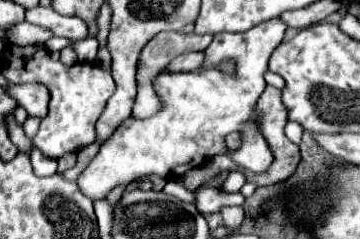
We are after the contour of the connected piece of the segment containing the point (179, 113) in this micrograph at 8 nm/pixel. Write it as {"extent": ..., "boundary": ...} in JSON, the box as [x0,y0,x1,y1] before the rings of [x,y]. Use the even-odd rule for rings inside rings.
{"extent":[77,18,287,200],"boundary":[[[271,18],[247,32],[215,34],[213,42],[205,52],[203,72],[161,72],[159,76],[155,76],[153,86],[155,90],[159,90],[163,110],[157,112],[153,118],[145,120],[127,118],[113,132],[113,136],[101,146],[99,154],[91,160],[91,164],[77,180],[83,194],[95,200],[105,198],[115,186],[125,186],[149,174],[175,180],[191,168],[197,168],[203,162],[211,160],[213,156],[225,154],[225,136],[231,132],[243,134],[241,148],[233,152],[233,160],[237,162],[237,166],[253,170],[255,174],[265,172],[273,158],[267,142],[261,138],[261,132],[255,126],[255,102],[267,86],[263,74],[267,72],[267,62],[273,50],[281,44],[285,30],[287,24],[281,18]],[[225,58],[233,58],[237,62],[235,76],[227,76],[215,68],[215,64]]]}

